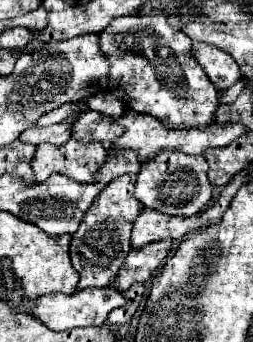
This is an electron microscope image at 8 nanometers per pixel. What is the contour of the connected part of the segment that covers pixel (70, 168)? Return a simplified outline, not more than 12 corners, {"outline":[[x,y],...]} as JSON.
{"outline":[[102,142],[40,144],[32,170],[40,182],[64,174],[92,182],[104,160]]}

